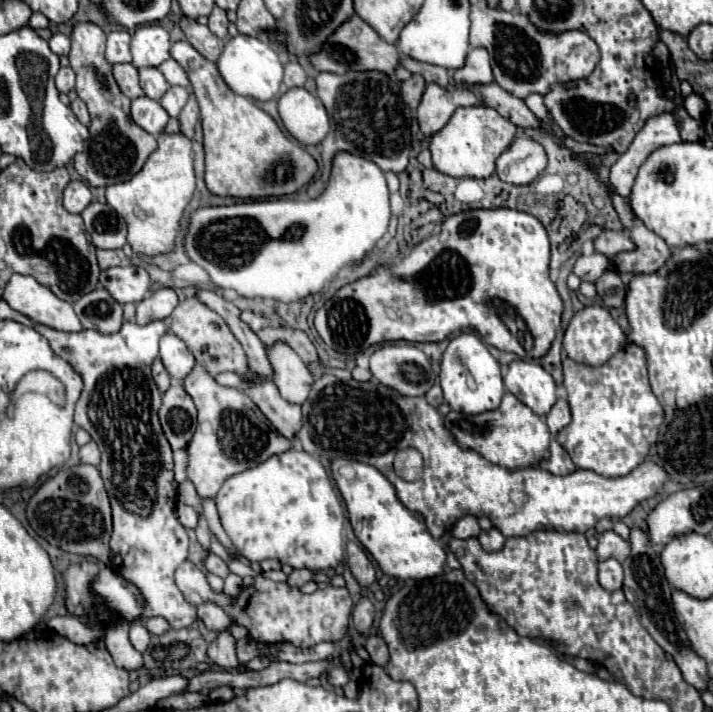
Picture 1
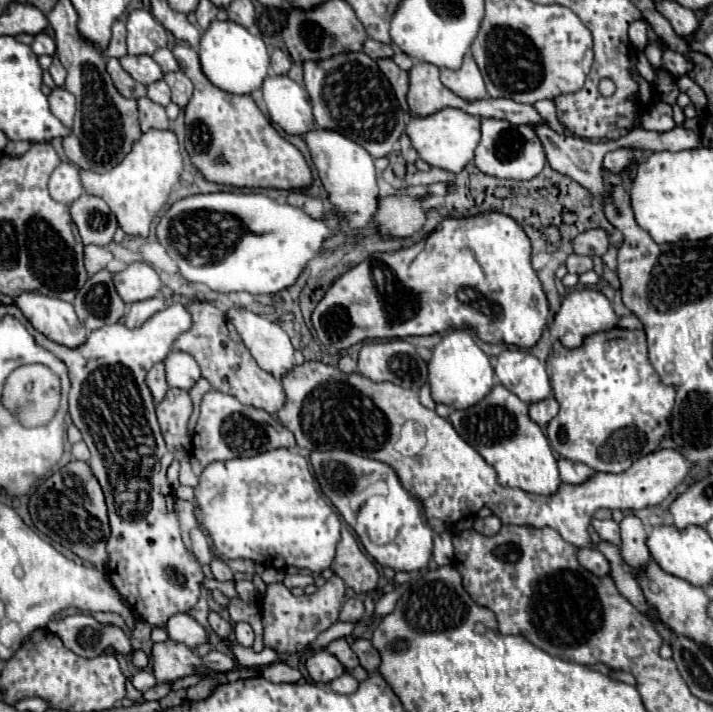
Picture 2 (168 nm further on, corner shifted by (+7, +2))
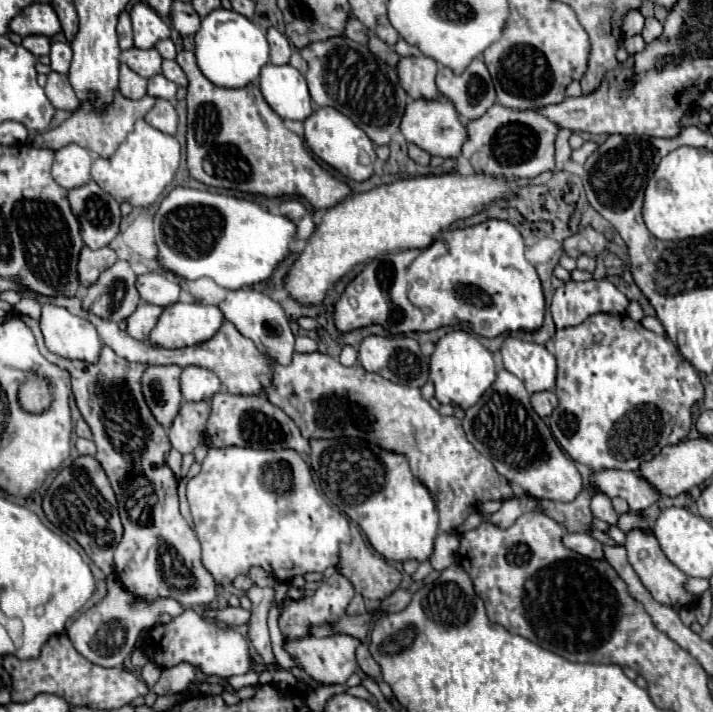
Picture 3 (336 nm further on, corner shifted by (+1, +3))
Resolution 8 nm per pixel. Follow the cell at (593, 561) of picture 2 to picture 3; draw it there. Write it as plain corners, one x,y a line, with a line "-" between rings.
565,534
563,536
563,544
567,548
575,550
581,556
595,558
595,560
601,560
603,558
603,546
601,546
601,542
597,542
589,534

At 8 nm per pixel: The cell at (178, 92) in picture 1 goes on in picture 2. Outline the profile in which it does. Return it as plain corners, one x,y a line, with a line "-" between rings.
161,79
161,81
147,85
147,97
159,105
167,105
171,101
171,91
169,91
167,83

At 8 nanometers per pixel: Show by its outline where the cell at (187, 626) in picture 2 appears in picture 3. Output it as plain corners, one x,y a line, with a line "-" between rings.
113,576
107,580
107,598
89,608
85,614
81,614
77,620
73,620
63,634
67,634
79,654
83,654
89,662
95,662
99,666
123,666
123,660
135,650
135,642
139,638
139,632
143,628
155,626
161,612
169,612
171,618
177,618
183,614
183,606
171,598
159,598
159,602
145,602
139,600
135,604
135,596
131,596
123,584

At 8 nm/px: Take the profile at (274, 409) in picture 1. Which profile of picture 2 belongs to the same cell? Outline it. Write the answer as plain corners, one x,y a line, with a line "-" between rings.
201,301
189,303
187,309
193,315
193,327
173,343
173,349
189,353
197,361
197,365
201,367
201,375
213,385
213,389
233,395
243,405
259,407
267,413
277,413
285,403
281,381
257,365
225,313
213,303

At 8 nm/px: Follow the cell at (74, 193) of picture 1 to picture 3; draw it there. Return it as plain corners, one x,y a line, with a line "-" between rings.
63,146
61,150
55,152
51,174
61,188
73,190
91,182
91,164
93,158
85,148

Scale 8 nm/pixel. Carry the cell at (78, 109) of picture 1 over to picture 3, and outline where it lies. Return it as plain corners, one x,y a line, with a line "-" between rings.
51,72
47,76
47,86
45,86
45,94
49,98
49,102
57,108
57,110
67,110
67,112
75,112
81,102
73,90
73,86
69,84
69,78
65,74
55,74

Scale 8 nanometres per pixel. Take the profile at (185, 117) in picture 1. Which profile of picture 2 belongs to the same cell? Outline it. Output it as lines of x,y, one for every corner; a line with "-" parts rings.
173,71
173,73
165,73
163,75
165,83
171,87
171,99
179,105
185,107
193,95
193,85
191,81
185,77
183,71

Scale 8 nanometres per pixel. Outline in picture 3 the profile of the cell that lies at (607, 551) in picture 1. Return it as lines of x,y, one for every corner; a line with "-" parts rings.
595,492
593,500
591,500
591,512
593,512
595,518
599,518
599,520
611,524
611,526
615,526
617,520
619,520
619,514
613,510
611,500
605,494
599,494
599,492

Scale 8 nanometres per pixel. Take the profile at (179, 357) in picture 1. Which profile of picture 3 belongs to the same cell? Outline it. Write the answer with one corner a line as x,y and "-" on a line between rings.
185,366
181,370
181,392
185,400
209,400
217,390
221,382
215,378
215,374
201,366

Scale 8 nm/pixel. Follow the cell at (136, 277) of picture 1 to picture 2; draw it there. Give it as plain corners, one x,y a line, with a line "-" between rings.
131,263
125,271
115,275
115,289
125,303
157,297
161,293
161,279
147,263

